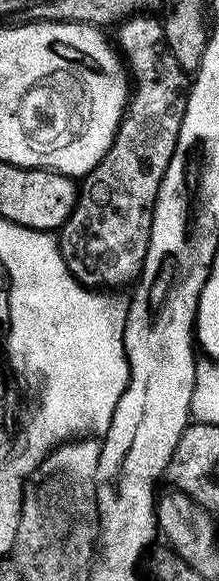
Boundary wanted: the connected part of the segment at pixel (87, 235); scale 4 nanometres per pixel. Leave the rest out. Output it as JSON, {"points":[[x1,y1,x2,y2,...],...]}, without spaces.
{"points":[[135,16,126,19,117,27,118,42,116,38,116,46,120,51,121,57,124,59,125,65,128,67,129,77,132,79,132,93,129,103,126,107,126,115,122,117,122,122,118,125,116,136,112,140,112,144,108,148,108,152,100,160,100,164,96,164,96,168,92,168,81,179,78,186,78,199,72,208,72,212,68,216,66,223,62,225,60,233,57,235,58,247,62,253,62,258,66,262,66,266,70,269,70,275,81,282,87,288,97,288,102,292,117,291,117,286,129,287,131,284,137,283,144,264,144,256,148,252,148,240,152,236,152,216,156,208,156,196,160,192,160,184,164,180,164,172,168,172,168,164,172,160,172,152,176,152,176,140,180,136,180,124,184,124,184,112,186,111,186,95,188,93,188,74,180,68,180,64,176,62,172,52,169,51,168,44,165,42,165,32,163,23,156,20,154,16]]}

